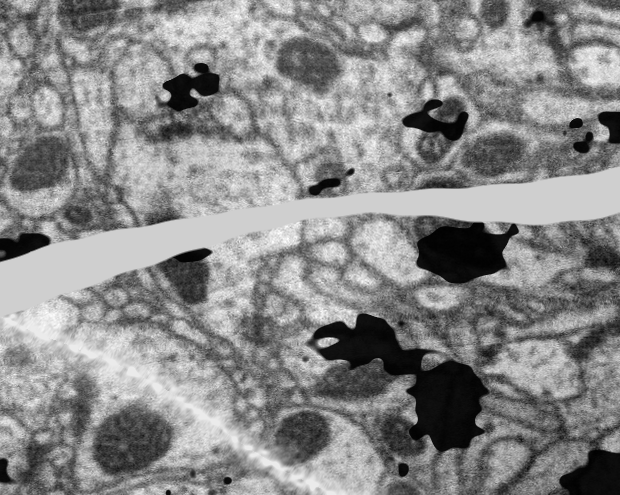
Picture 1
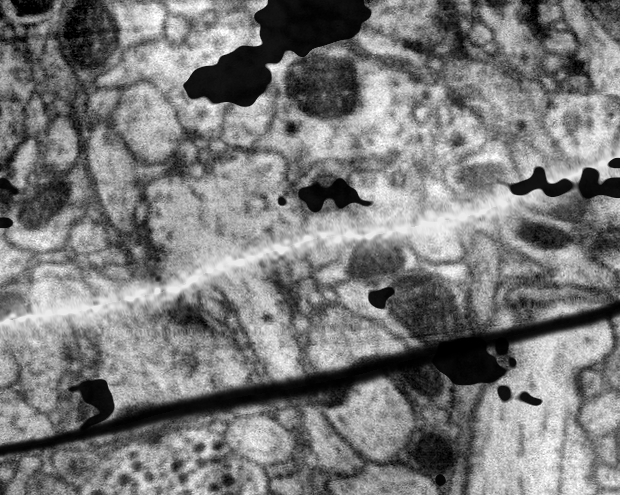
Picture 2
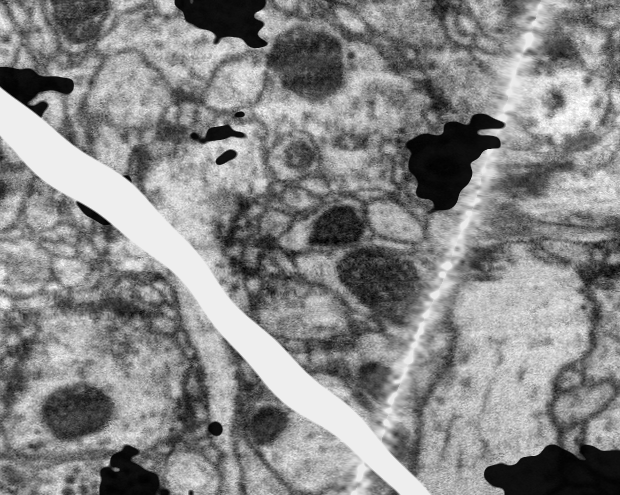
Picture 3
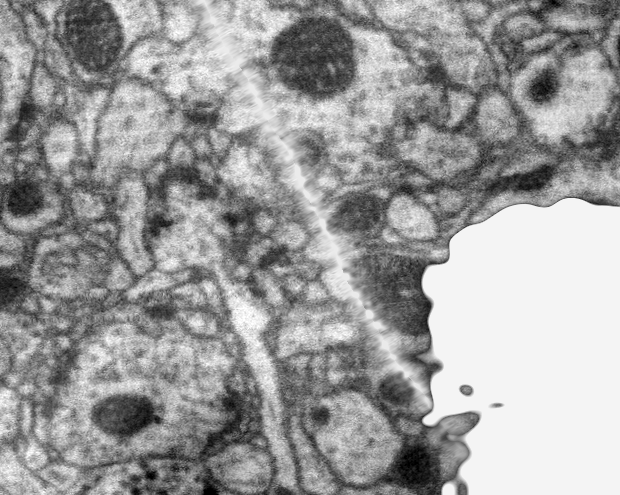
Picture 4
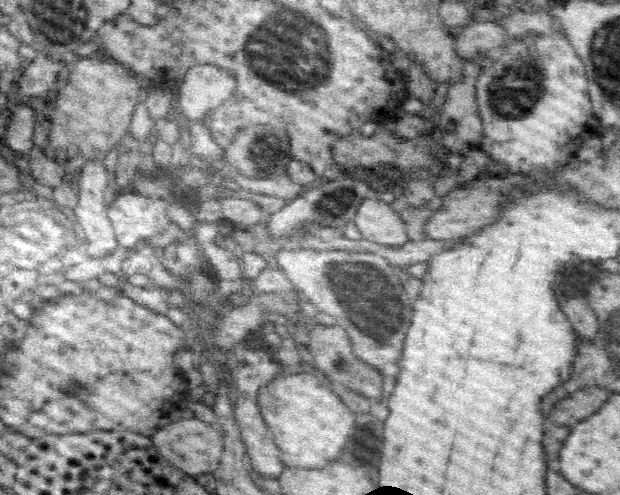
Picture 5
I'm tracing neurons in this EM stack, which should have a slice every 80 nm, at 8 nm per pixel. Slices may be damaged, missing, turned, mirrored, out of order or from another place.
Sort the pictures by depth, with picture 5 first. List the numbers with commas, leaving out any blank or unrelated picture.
5, 4, 3, 2, 1

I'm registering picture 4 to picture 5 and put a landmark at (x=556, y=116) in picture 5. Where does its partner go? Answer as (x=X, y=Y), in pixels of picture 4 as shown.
(x=584, y=105)

